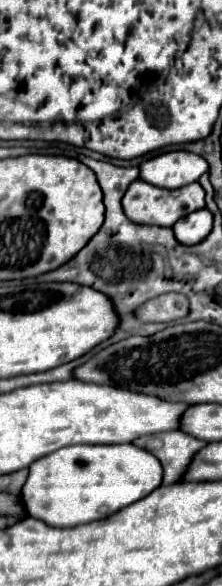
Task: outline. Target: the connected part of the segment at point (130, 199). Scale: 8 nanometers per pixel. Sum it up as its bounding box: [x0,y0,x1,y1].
[122,179,204,227]

